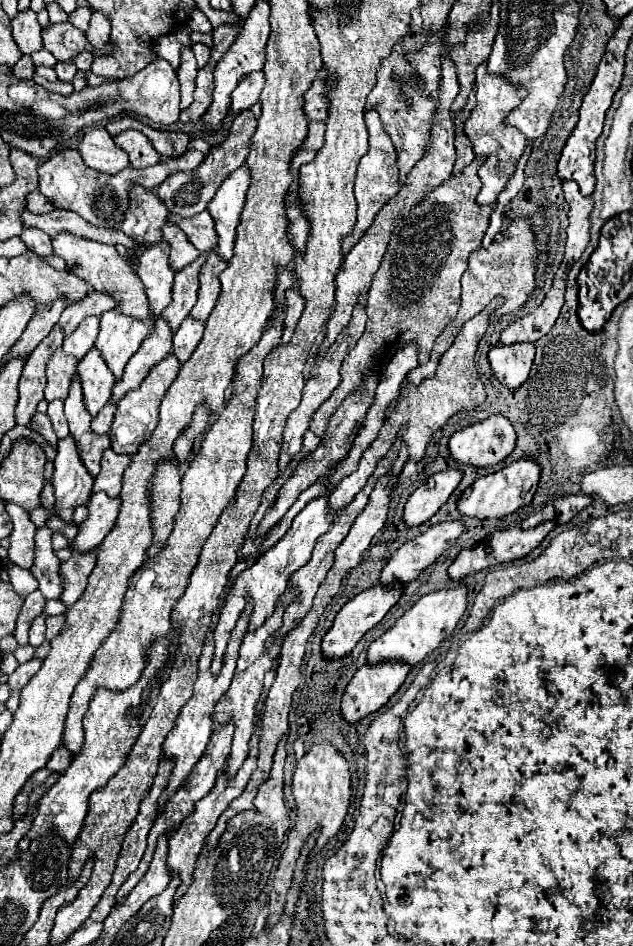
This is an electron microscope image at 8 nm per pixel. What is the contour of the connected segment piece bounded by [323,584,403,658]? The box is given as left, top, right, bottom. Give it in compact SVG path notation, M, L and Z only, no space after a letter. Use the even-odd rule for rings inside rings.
M375 584L373 588L369 588L365 592L359 592L335 616L335 622L333 622L331 630L323 638L323 654L327 658L339 658L339 656L349 654L355 648L355 644L359 642L359 638L367 630L371 630L389 612L389 608L401 598L401 592L403 592L403 586L383 586L383 584Z

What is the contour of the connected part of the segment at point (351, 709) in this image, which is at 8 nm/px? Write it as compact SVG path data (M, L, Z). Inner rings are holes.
M387 660L377 666L365 664L355 672L341 700L343 718L351 724L379 710L405 682L411 666L401 660Z

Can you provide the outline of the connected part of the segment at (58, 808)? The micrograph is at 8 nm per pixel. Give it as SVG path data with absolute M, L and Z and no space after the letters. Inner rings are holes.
M159 638L159 642L153 642L151 650L147 652L147 666L141 674L141 678L129 686L127 690L113 692L107 688L97 688L91 702L89 710L83 718L83 730L85 730L85 744L81 752L73 758L69 768L61 774L55 786L49 788L49 792L39 800L37 810L33 811L33 824L25 835L25 838L19 842L19 850L27 850L29 842L33 839L47 834L49 830L55 830L63 834L63 838L73 844L79 836L79 830L83 828L87 810L89 810L89 796L93 790L103 786L107 778L111 778L119 766L127 760L127 754L131 752L131 746L135 744L135 738L139 736L141 730L141 718L137 708L143 702L143 692L145 688L157 678L157 674L165 668L169 660L169 640Z

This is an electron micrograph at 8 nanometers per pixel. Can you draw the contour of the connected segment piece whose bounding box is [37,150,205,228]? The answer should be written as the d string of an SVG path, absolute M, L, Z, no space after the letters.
M63 150L49 158L45 164L37 168L39 172L39 192L55 206L63 210L77 212L81 218L91 222L93 226L103 226L103 228L119 228L123 222L123 214L127 212L129 206L129 190L131 186L143 186L145 190L153 190L159 186L167 176L175 172L191 172L203 162L203 154L197 150L185 152L179 158L169 158L167 162L159 162L155 166L135 170L135 168L125 168L119 174L103 174L97 170L91 170L85 166L81 160L81 154L77 150Z

